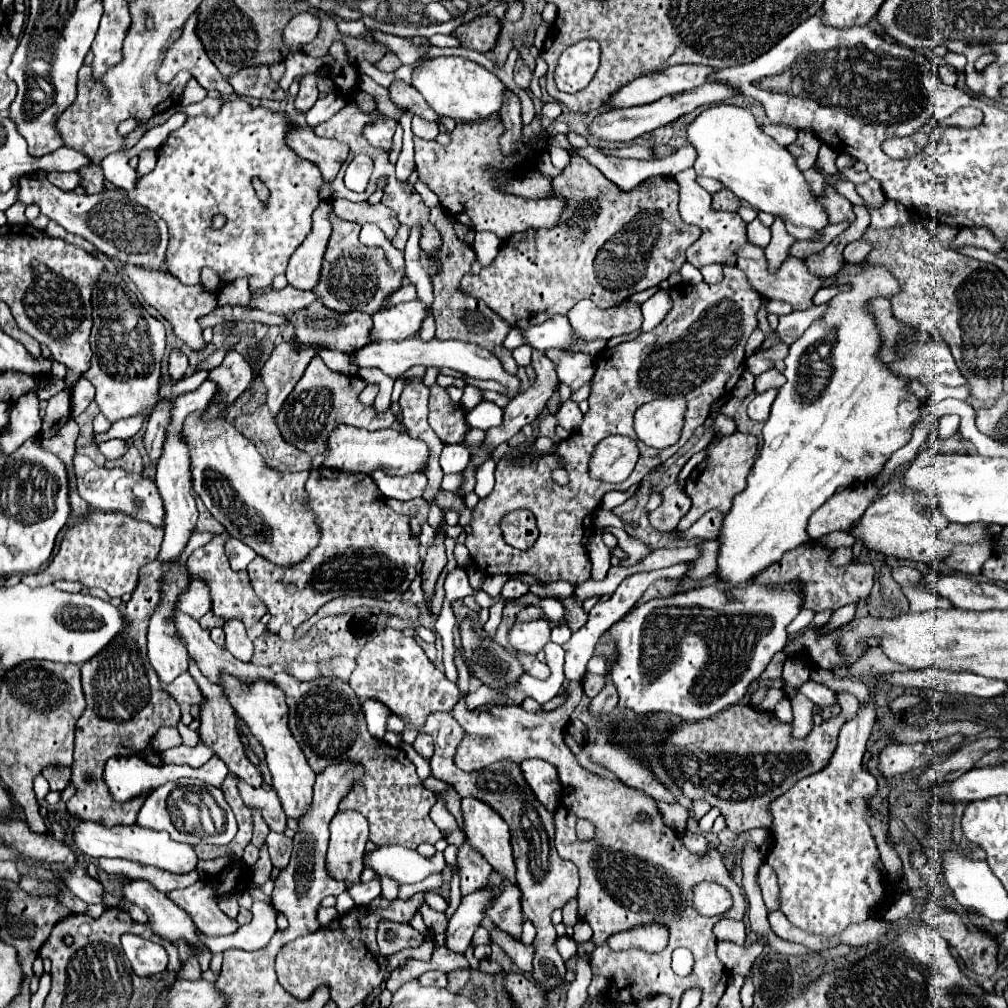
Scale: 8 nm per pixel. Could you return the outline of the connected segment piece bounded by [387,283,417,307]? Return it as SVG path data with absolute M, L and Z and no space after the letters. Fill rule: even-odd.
M407 283L407 285L403 285L403 289L395 291L395 293L387 299L387 307L397 305L397 303L401 303L401 301L413 301L415 297L417 297L417 293L415 293L415 285L413 285L413 283Z

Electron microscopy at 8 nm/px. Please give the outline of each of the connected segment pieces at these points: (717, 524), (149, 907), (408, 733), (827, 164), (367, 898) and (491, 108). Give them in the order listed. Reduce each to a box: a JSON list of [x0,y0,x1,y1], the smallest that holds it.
[[679,511,723,541],[121,879,205,955],[349,627,461,745],[817,145,837,175],[349,880,381,906],[413,57,507,121]]

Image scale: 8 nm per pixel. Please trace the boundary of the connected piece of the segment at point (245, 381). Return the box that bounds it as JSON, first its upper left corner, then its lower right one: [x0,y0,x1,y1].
[209,351,253,407]

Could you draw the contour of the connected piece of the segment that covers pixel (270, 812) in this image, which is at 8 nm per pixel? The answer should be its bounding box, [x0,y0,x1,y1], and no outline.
[239,781,287,833]

